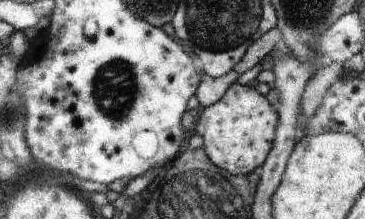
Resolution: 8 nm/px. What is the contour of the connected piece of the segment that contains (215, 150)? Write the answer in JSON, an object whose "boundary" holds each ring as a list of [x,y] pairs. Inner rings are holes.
{"boundary":[[[238,83],[229,86],[221,100],[200,109],[193,126],[194,132],[203,137],[203,148],[211,162],[227,170],[231,176],[253,173],[257,166],[263,164],[263,160],[271,154],[277,128],[277,112],[267,98],[261,96],[257,89],[249,88],[249,84]]]}

